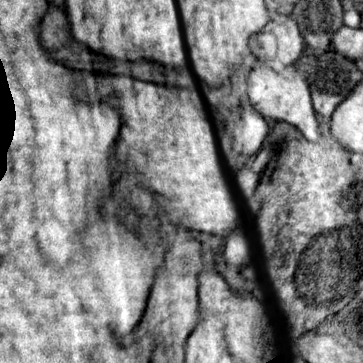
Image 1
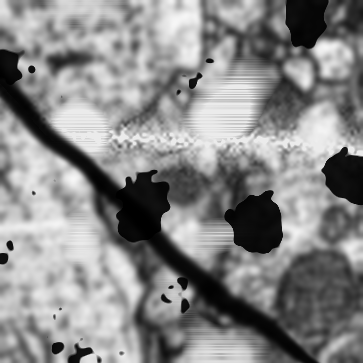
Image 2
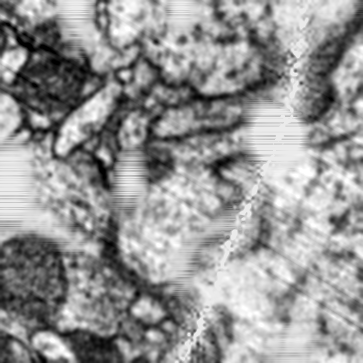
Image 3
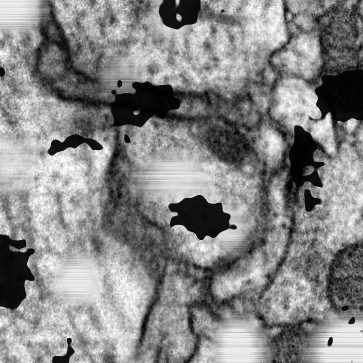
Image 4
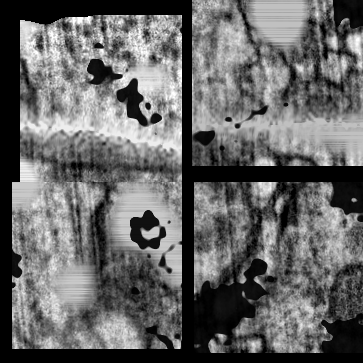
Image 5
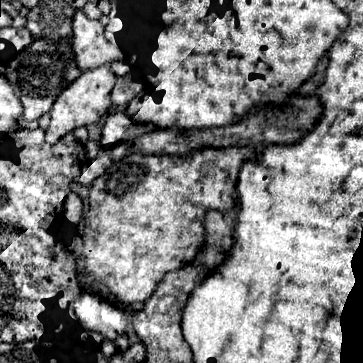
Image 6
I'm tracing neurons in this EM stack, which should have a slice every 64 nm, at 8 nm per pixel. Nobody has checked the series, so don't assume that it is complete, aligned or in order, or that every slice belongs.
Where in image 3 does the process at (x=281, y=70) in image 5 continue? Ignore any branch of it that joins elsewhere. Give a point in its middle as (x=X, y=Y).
(x=102, y=59)

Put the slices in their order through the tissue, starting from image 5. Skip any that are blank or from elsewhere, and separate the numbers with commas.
5, 1, 4, 6, 2, 3

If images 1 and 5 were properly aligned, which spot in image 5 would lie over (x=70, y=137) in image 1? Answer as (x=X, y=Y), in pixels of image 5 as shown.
(x=56, y=206)

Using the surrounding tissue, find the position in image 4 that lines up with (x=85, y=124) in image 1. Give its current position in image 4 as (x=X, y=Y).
(x=77, y=156)

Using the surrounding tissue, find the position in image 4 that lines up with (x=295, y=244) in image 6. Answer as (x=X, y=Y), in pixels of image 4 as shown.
(x=55, y=196)

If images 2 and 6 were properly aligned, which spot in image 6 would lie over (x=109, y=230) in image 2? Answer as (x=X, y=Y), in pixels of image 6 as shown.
(x=218, y=264)

